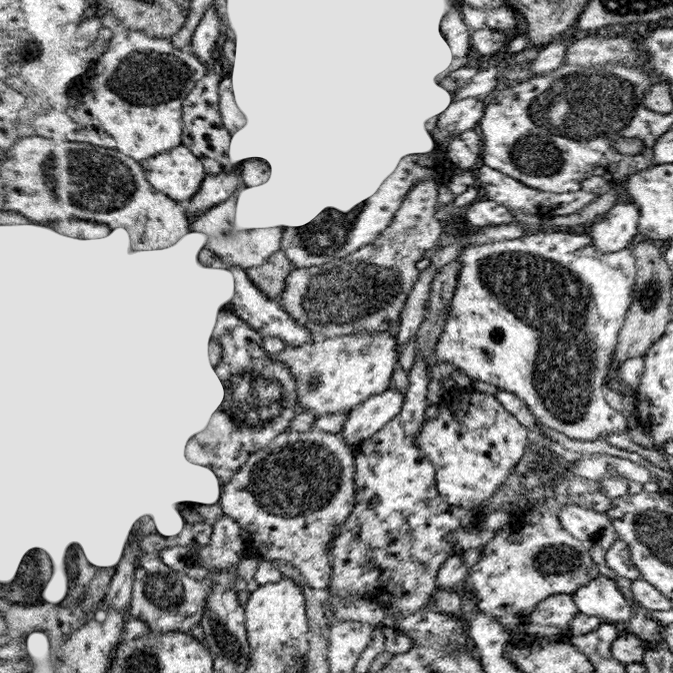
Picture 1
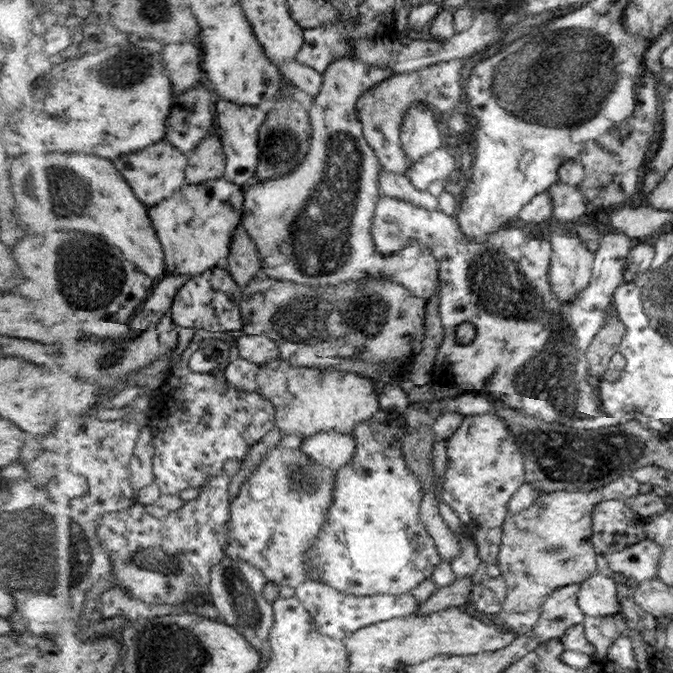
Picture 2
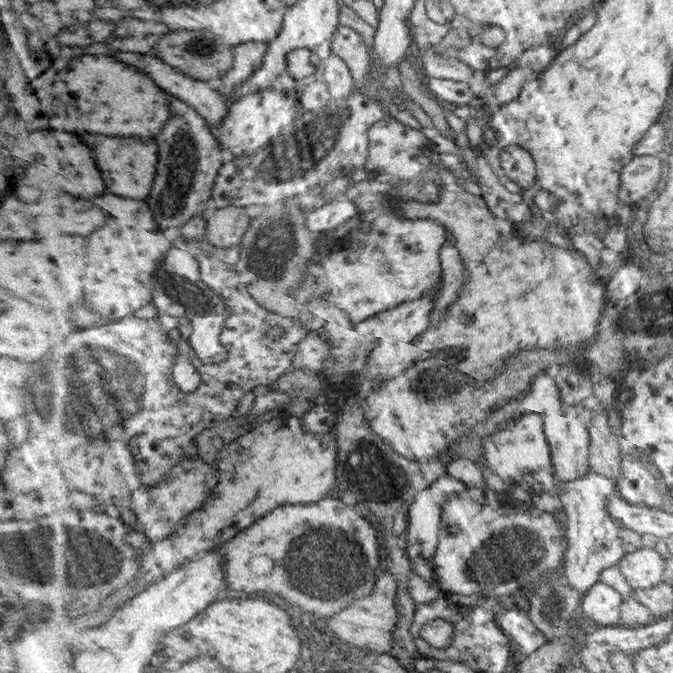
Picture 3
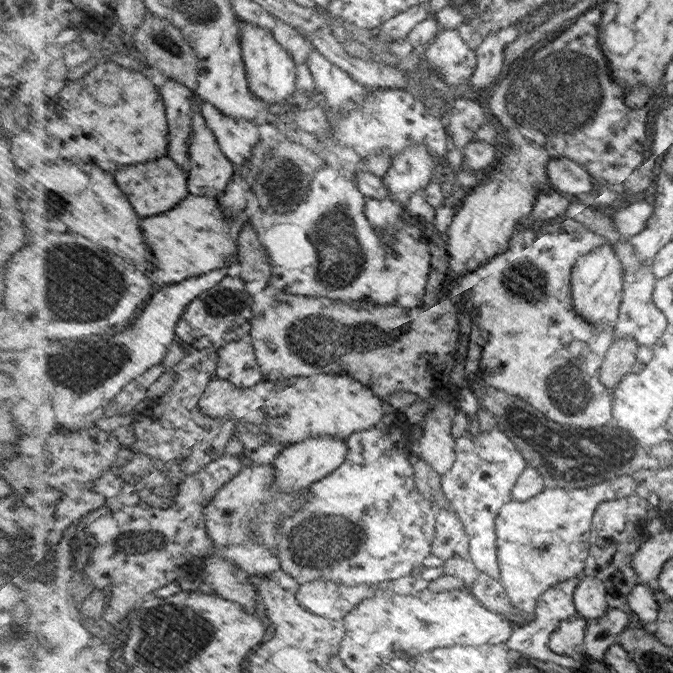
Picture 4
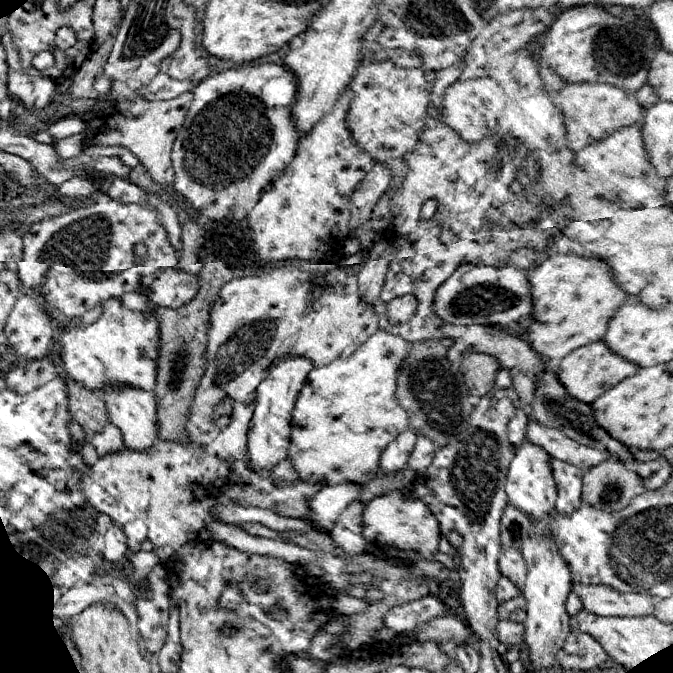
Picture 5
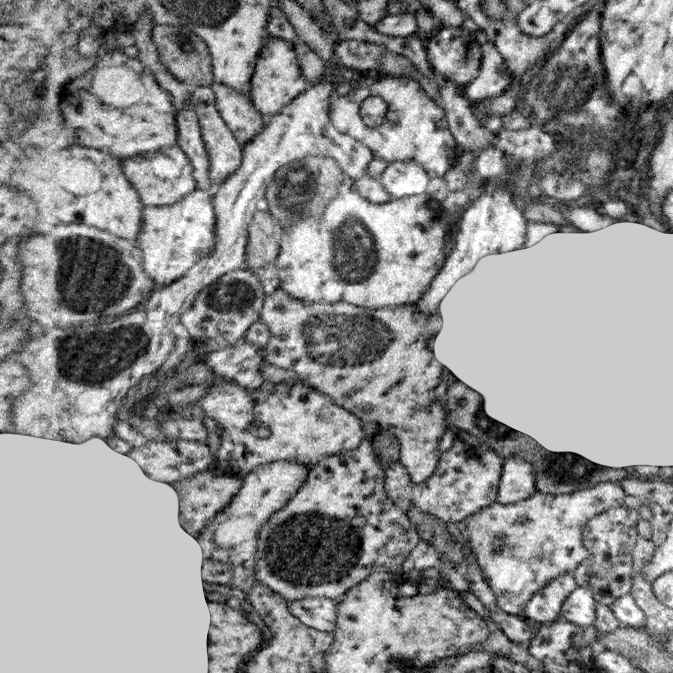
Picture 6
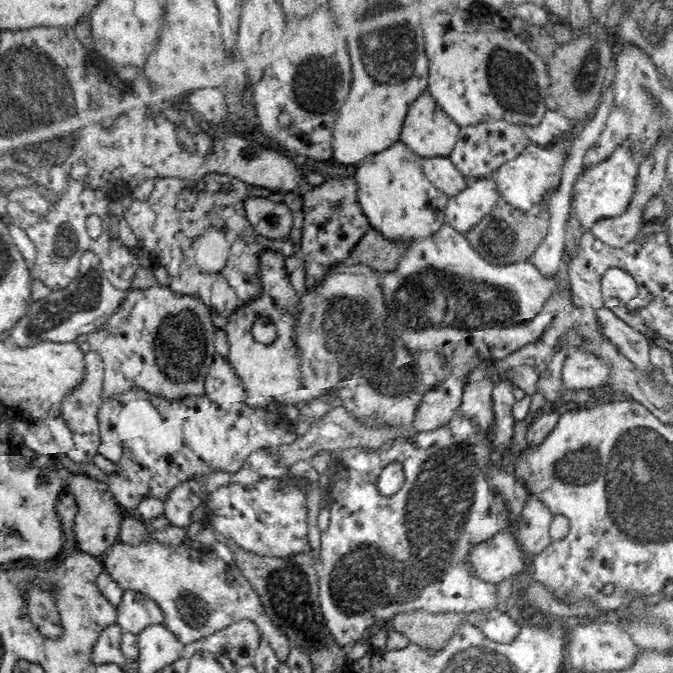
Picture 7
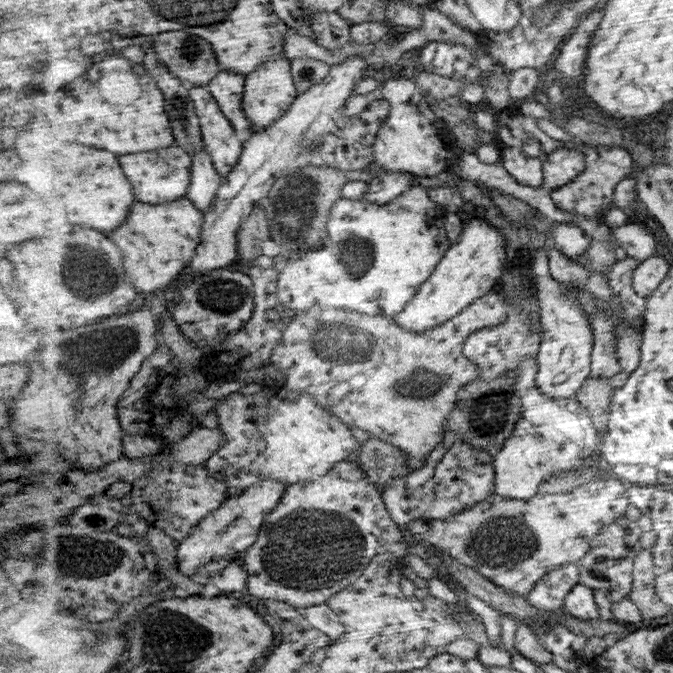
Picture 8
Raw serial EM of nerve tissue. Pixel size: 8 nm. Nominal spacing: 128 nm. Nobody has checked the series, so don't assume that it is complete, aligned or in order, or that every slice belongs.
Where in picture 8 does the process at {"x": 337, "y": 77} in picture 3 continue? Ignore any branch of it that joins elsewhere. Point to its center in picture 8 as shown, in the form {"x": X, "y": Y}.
{"x": 331, "y": 31}

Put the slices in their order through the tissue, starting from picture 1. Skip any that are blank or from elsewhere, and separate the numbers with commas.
1, 7, 2, 4, 6, 8, 5, 3

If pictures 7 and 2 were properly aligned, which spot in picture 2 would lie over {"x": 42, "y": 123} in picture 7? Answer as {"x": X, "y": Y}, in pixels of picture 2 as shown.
{"x": 53, "y": 544}

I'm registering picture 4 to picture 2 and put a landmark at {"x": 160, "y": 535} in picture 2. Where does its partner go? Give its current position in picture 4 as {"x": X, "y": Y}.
{"x": 160, "y": 522}

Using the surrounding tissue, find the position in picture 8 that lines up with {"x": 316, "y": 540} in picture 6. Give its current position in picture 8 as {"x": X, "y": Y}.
{"x": 316, "y": 540}

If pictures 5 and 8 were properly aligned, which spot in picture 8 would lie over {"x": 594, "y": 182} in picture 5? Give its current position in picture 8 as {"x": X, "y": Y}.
{"x": 27, "y": 333}

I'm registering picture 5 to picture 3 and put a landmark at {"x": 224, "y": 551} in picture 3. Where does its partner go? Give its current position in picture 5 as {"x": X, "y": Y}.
{"x": 320, "y": 83}

